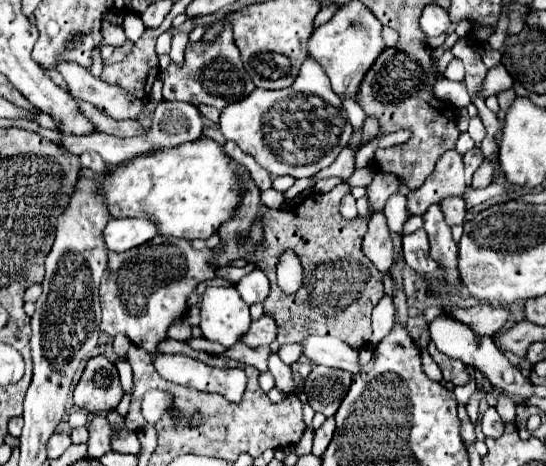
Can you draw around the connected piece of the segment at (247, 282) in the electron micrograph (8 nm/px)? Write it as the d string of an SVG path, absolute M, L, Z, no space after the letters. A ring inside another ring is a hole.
M253 269L237 283L237 291L247 305L263 303L269 295L269 279L261 269Z

